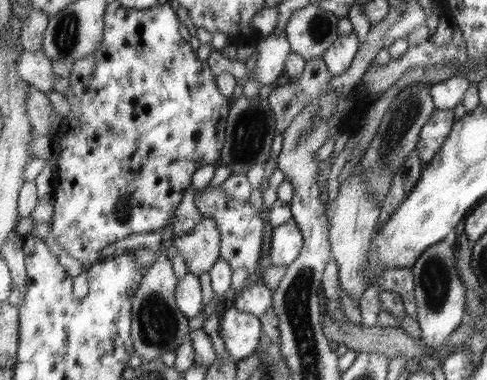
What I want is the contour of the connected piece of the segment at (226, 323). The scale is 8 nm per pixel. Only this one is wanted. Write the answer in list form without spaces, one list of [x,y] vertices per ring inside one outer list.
[[[230,301],[223,306],[219,333],[228,355],[237,361],[251,356],[263,339],[261,320],[239,311]]]

